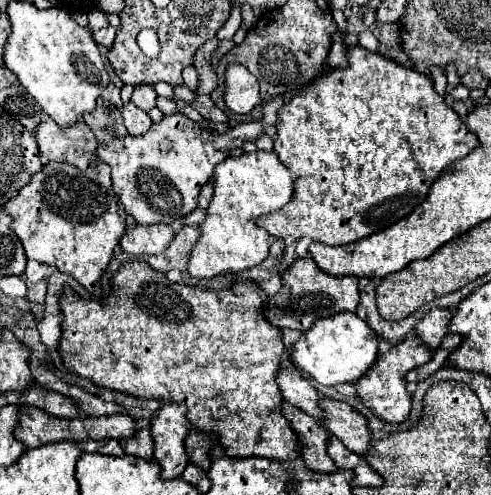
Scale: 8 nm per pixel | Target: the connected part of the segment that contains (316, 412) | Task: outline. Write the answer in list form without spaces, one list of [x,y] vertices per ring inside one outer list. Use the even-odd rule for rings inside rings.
[[[282,368],[278,374],[278,386],[286,402],[298,406],[316,420],[324,418],[324,412],[318,402],[318,390],[302,374],[294,374],[288,368]]]

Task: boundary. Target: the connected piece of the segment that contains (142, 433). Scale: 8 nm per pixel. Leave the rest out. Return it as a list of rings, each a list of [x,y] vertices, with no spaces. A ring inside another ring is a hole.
[[[142,428],[138,430],[132,438],[126,438],[126,440],[120,440],[122,448],[126,450],[126,454],[134,454],[138,458],[144,458],[144,460],[152,460],[154,456],[154,440],[152,440],[152,434],[148,428]]]

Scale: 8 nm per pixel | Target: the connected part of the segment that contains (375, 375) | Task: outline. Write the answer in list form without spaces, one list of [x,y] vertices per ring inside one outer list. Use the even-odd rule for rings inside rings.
[[[418,336],[406,338],[404,342],[392,346],[386,354],[380,354],[376,366],[370,368],[370,374],[366,374],[366,378],[362,378],[362,382],[356,382],[358,396],[378,418],[382,418],[390,424],[400,424],[400,422],[408,420],[410,410],[412,410],[412,396],[406,390],[406,386],[408,386],[406,374],[412,368],[426,364],[430,358],[432,358],[432,350]]]

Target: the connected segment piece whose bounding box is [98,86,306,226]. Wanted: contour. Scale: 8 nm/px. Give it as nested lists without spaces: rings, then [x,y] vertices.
[[[306,86],[276,96],[274,100],[266,102],[260,120],[242,122],[224,134],[208,132],[198,122],[190,120],[182,112],[176,112],[172,116],[164,116],[160,124],[154,124],[142,136],[126,136],[122,140],[114,140],[108,146],[98,146],[98,156],[112,168],[114,190],[126,212],[132,214],[138,224],[170,224],[170,218],[182,220],[194,208],[198,208],[198,194],[202,186],[210,180],[214,168],[228,158],[230,150],[241,147],[248,140],[256,142],[268,124],[278,122],[278,108],[282,108],[304,88]]]

